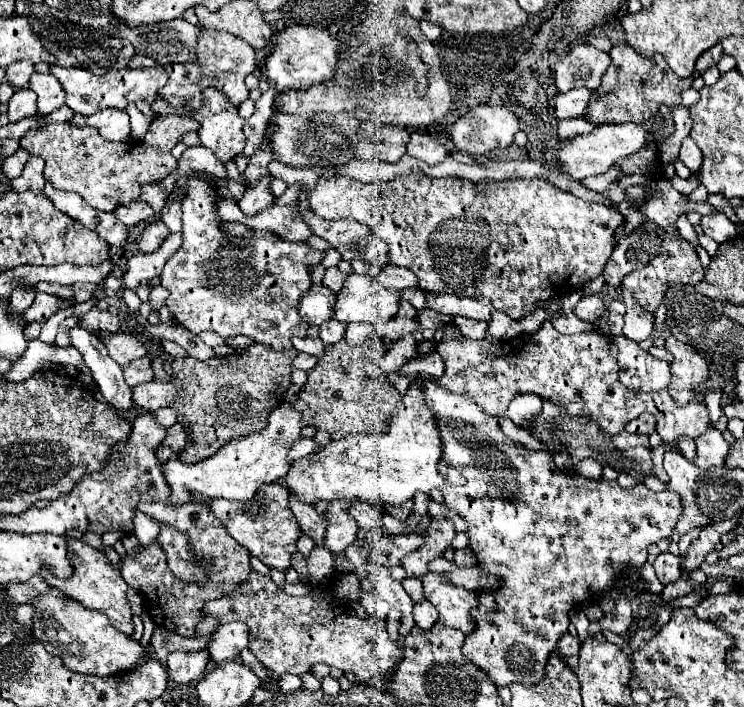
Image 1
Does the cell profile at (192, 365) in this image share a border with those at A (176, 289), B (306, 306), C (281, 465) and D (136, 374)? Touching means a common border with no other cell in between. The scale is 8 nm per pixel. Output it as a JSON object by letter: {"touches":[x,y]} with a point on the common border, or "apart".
{"A":{"touches":[272,347]},"B":"apart","C":{"touches":[230,440]},"D":"apart"}

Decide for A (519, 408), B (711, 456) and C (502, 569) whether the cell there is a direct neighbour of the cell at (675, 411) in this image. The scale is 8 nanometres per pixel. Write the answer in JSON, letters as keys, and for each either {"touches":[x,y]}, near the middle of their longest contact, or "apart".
{"A":{"touches":[522,394]},"B":{"touches":[702,433]},"C":{"touches":[469,395]}}

